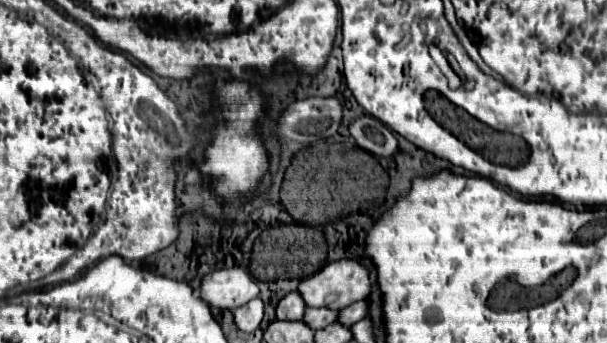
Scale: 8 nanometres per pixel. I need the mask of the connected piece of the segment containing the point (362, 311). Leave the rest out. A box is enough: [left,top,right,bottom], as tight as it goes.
[336,301,368,327]

